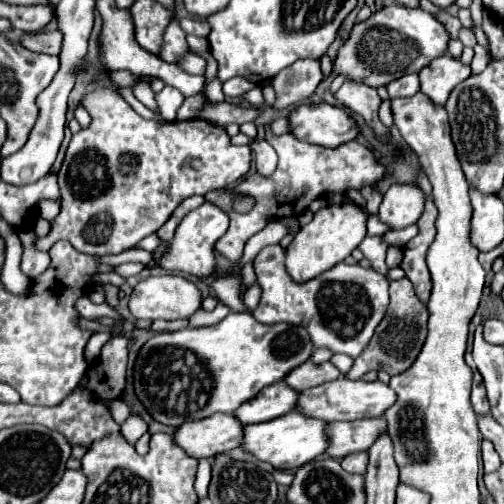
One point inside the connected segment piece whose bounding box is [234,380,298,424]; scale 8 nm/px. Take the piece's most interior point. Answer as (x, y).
(279, 399)

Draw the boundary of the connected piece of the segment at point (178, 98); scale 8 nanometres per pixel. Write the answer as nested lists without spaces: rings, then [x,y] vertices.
[[[164,88],[160,94],[156,94],[160,116],[164,120],[176,120],[176,112],[184,100],[184,94],[180,94],[176,88]]]

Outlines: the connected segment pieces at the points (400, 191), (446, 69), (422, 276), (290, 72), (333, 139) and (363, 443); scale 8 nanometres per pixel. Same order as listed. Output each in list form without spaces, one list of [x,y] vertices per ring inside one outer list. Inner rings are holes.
[[[392,184],[384,194],[380,206],[380,220],[390,224],[392,230],[414,224],[424,210],[426,194],[416,184]]]
[[[448,54],[432,60],[424,70],[420,70],[422,92],[432,98],[432,102],[444,106],[448,94],[470,76],[470,66],[464,66],[460,60],[450,58]]]
[[[428,202],[422,218],[418,220],[420,232],[416,238],[412,238],[404,246],[404,258],[400,264],[400,268],[406,272],[406,278],[414,284],[416,294],[424,304],[428,304],[430,290],[432,290],[432,280],[430,280],[430,272],[426,266],[426,252],[436,236],[436,228],[434,228],[436,216],[438,216],[436,206]]]
[[[296,60],[292,66],[284,68],[272,78],[272,88],[276,92],[276,110],[284,110],[300,100],[314,94],[322,80],[322,70],[318,60]]]
[[[328,102],[300,106],[290,114],[292,134],[310,144],[336,148],[360,134],[356,120],[342,106]]]
[[[384,416],[354,422],[332,422],[328,424],[330,448],[326,454],[332,458],[344,458],[346,454],[364,452],[386,432],[386,428],[388,424],[384,422]]]

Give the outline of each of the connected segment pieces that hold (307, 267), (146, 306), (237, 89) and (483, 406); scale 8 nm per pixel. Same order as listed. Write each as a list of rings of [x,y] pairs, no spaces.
[[[330,204],[316,212],[314,220],[302,226],[286,248],[286,272],[290,274],[290,278],[298,284],[308,282],[342,262],[346,256],[350,256],[352,250],[358,248],[358,244],[366,236],[366,218],[366,210],[362,206],[352,204]]]
[[[164,274],[164,276],[152,276],[136,284],[136,288],[130,294],[128,308],[134,318],[144,320],[178,320],[192,316],[202,306],[202,294],[200,290],[186,278],[176,274]]]
[[[230,78],[228,82],[222,84],[222,90],[224,90],[226,96],[242,96],[244,92],[252,90],[254,86],[256,84],[250,82],[250,80],[246,80],[246,78]]]
[[[474,372],[474,384],[472,384],[472,406],[478,414],[488,414],[490,406],[488,406],[488,398],[486,398],[486,388],[482,382],[482,376],[478,372]]]

